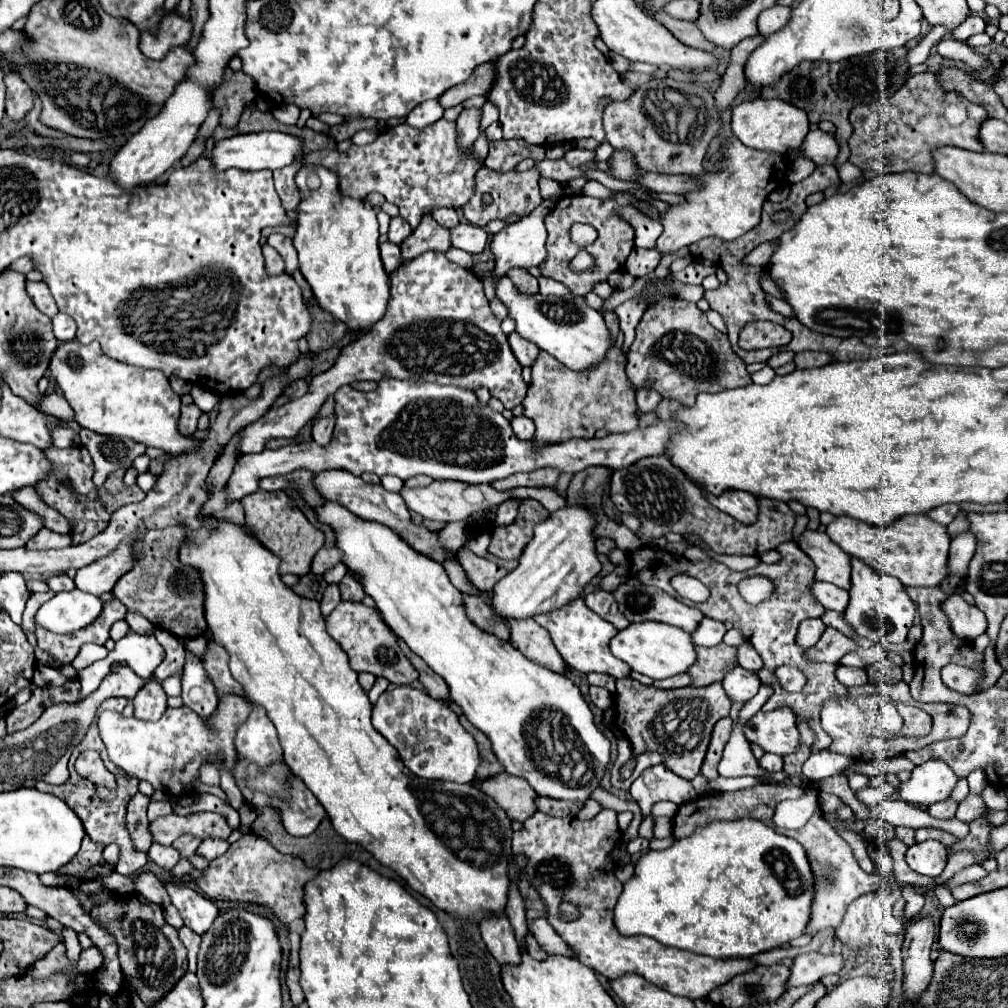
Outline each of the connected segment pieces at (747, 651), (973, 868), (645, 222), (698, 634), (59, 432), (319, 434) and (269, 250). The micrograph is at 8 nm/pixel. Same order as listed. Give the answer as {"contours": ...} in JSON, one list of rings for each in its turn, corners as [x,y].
{"contours":[[[[744,641],[742,645],[738,645],[736,651],[738,651],[738,663],[740,663],[744,669],[758,671],[758,669],[762,667],[762,659],[760,659],[760,655],[756,653],[756,649],[752,649],[752,643],[750,643],[750,641]]],[[[968,865],[968,867],[964,867],[962,871],[958,871],[952,879],[948,879],[948,881],[944,883],[944,887],[952,889],[952,887],[956,887],[956,885],[960,885],[960,883],[978,881],[978,879],[982,879],[982,877],[986,877],[986,871],[984,871],[982,865]]],[[[630,207],[622,209],[620,213],[626,217],[626,221],[632,227],[636,227],[636,247],[652,249],[654,243],[656,243],[656,239],[662,233],[662,225],[654,225],[654,221],[648,219],[648,215],[642,215],[642,213],[638,213],[638,211],[630,209]]],[[[704,617],[704,619],[700,621],[700,625],[698,625],[690,635],[692,635],[694,645],[714,647],[714,645],[718,645],[718,643],[722,641],[724,633],[726,633],[724,623],[716,621],[716,619],[708,619],[708,617]]],[[[56,427],[50,429],[52,433],[52,441],[56,447],[72,447],[72,445],[80,445],[80,437],[74,429],[66,429],[66,427]]],[[[324,417],[324,419],[318,419],[314,425],[312,425],[312,439],[326,447],[332,439],[332,431],[334,431],[334,417]]],[[[264,245],[264,247],[262,247],[262,253],[264,253],[266,273],[268,273],[268,275],[280,275],[280,273],[284,273],[284,261],[282,261],[282,257],[274,251],[274,247]]]]}

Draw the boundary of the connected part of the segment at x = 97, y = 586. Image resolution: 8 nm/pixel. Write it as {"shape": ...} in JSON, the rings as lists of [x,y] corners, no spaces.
{"shape":[[[124,541],[116,551],[112,551],[110,555],[82,567],[76,573],[76,587],[80,591],[92,593],[96,597],[102,597],[104,593],[112,591],[114,583],[118,581],[118,577],[122,577],[126,571],[130,571],[132,567],[132,559],[136,557],[136,551],[132,549],[134,541]]]}

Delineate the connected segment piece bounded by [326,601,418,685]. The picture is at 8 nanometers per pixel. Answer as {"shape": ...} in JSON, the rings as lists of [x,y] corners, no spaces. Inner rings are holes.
{"shape":[[[342,601],[326,617],[326,629],[348,653],[350,667],[356,673],[368,671],[376,677],[386,677],[394,685],[410,685],[418,679],[418,671],[404,657],[404,653],[396,643],[396,637],[392,637],[392,631],[384,625],[384,621],[380,621],[380,615],[374,607],[366,607],[364,603],[354,601]]]}

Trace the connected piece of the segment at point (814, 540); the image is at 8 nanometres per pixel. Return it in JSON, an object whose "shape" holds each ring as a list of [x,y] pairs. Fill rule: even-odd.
{"shape":[[[806,529],[798,539],[798,547],[814,561],[816,579],[850,589],[850,559],[826,533]]]}

